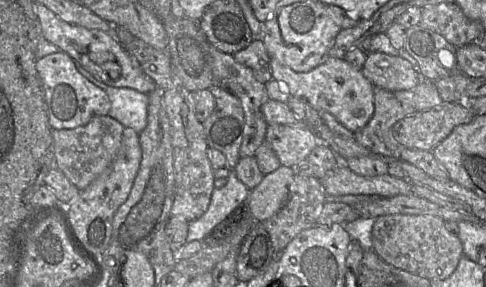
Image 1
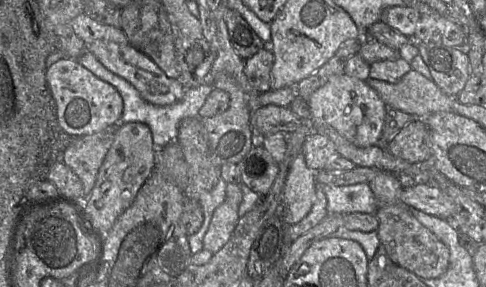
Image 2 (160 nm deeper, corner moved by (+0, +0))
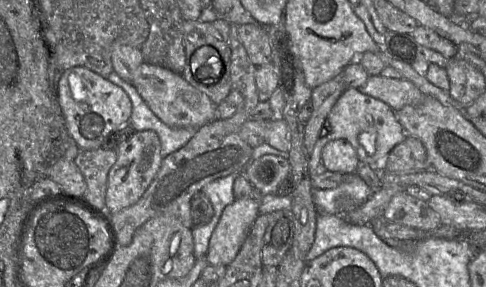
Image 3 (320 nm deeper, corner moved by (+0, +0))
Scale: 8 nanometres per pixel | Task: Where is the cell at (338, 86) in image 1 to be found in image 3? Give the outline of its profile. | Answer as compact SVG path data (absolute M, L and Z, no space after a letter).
M348 87L343 91L341 96L338 98L337 102L331 109L330 113L328 114L328 117L325 122L325 131L315 143L313 150L310 154L310 178L319 174L321 170L326 170L325 168L322 168L323 164L321 159L321 153L323 147L329 141L336 139L345 139L349 141L350 144L354 147L361 163L368 164L370 166L382 166L384 165L384 161L386 160L392 148L398 143L400 143L406 137L406 135L407 134L405 130L403 129L396 117L395 111L388 104L379 99L376 99L360 92L357 88Z

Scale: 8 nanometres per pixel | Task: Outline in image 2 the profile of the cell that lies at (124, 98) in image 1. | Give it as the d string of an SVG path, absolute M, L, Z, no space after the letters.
M86 51L77 61L96 77L111 84L120 93L123 99L123 112L120 123L140 122L146 124L151 130L153 143L157 149L162 149L173 141L176 141L181 121L190 117L198 117L199 110L203 106L207 96L215 89L213 85L199 85L186 88L184 96L180 101L171 105L156 106L145 101L136 88L122 77L108 70L92 53Z

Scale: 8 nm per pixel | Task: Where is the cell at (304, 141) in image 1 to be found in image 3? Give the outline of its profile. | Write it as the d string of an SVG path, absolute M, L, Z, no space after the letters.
M345 139L329 141L322 149L321 159L326 170L344 174L356 173L361 164L354 147Z

